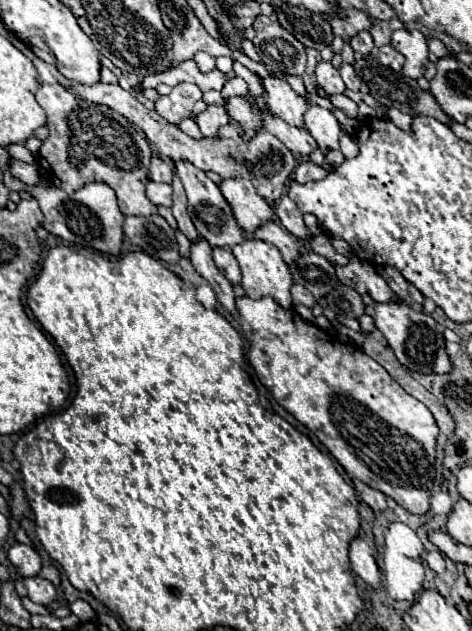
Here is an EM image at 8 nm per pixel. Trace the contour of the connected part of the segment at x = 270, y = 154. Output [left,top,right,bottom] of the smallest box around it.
[72,82,296,204]

